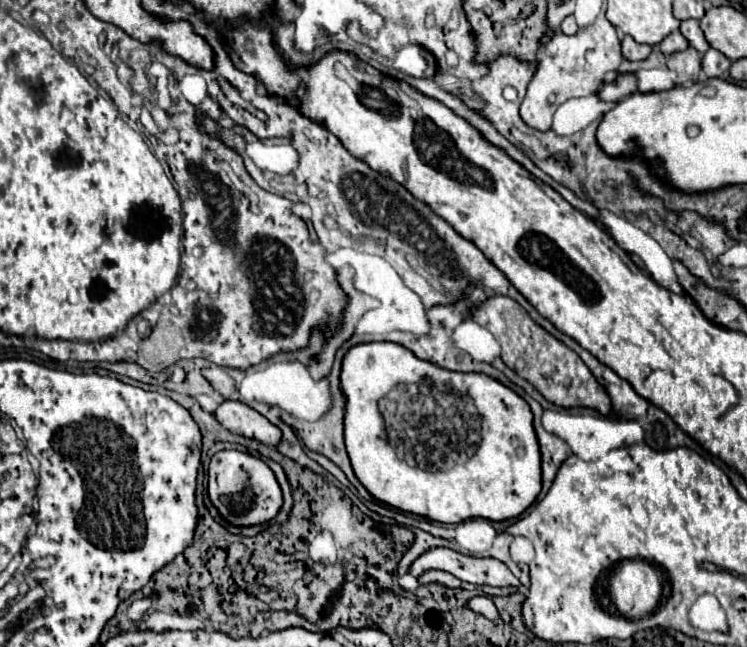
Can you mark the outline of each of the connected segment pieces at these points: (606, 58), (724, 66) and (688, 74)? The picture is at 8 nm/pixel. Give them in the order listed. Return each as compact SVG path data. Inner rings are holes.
M601 9L593 25L589 25L587 29L581 29L577 35L567 37L557 33L545 47L537 73L533 81L529 83L527 95L519 109L521 119L525 121L525 125L533 129L549 131L553 113L563 101L571 97L585 97L595 93L601 87L605 73L615 71L621 65L621 61L623 61L623 55L621 55L619 37L615 27L607 21L605 9Z
M709 49L703 55L703 73L705 73L705 77L723 77L723 73L727 73L729 67L731 67L731 61L715 49Z
M689 47L685 51L673 53L667 59L667 67L677 73L681 83L683 81L697 81L699 71L701 71L701 55L693 47Z

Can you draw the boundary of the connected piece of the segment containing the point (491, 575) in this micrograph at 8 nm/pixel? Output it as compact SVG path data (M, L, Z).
M435 547L423 553L419 559L415 559L409 573L413 577L419 577L429 569L447 571L457 579L473 585L493 585L493 587L513 585L515 587L515 575L509 573L509 567L503 565L501 561L487 559L487 557L467 557L447 547Z

